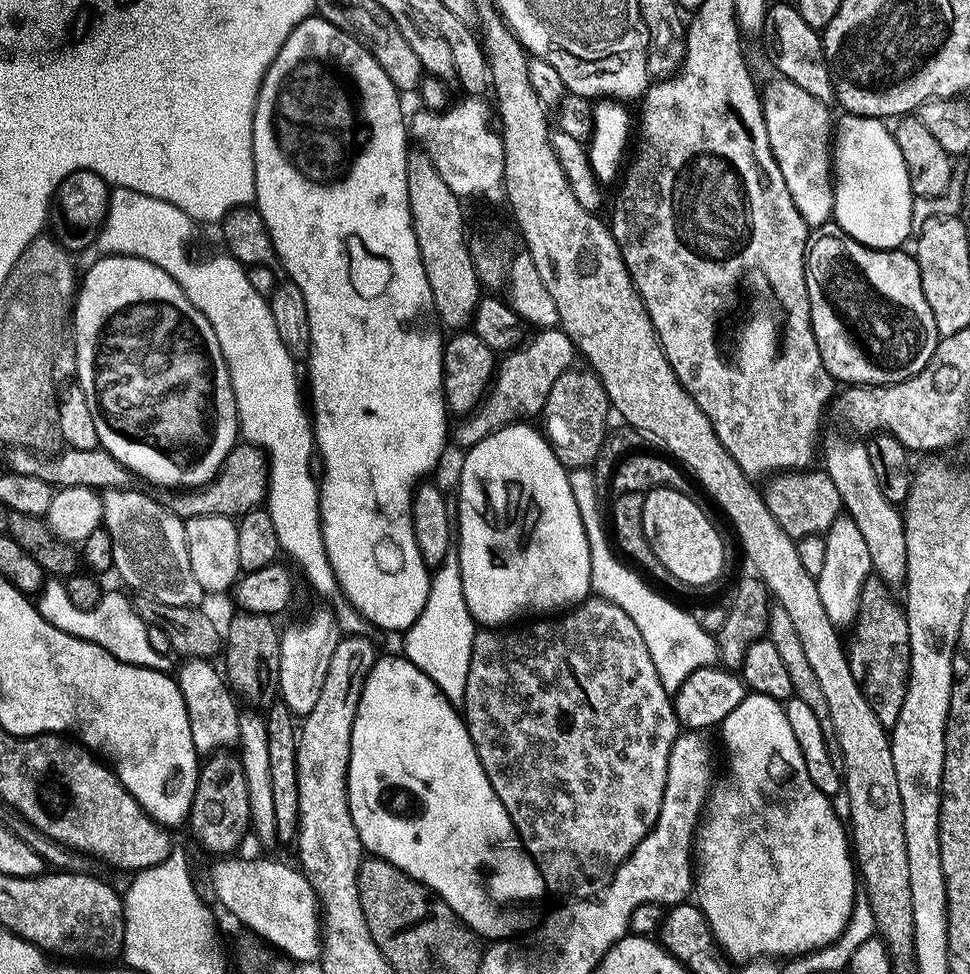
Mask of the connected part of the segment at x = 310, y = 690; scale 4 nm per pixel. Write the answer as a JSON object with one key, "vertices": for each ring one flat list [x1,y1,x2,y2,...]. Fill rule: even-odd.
{"vertices":[[316,612,306,624,285,631,281,642,281,676,279,699,292,711,293,717,305,718,311,714,325,689,331,659,340,644,342,633,336,620,328,612]]}

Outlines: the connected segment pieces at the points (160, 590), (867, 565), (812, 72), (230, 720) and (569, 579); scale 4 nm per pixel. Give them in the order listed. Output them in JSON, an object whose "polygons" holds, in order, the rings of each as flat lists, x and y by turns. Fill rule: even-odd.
{"polygons":[[[108,490,103,493,104,523,113,540,113,566,136,592,149,601,166,606,200,608,206,594,194,578,190,550,184,529,185,521,163,503,137,490]],[[849,518,836,520,824,536,824,541,826,542,826,566,822,569,816,585,822,594,822,606,826,606,826,614,830,614,830,622,835,624,837,629,848,630,859,618,862,592,868,577,874,572,870,546,866,546,862,530]],[[773,3,765,18,762,40,768,43,771,67,777,68,783,79,789,80,794,86,800,86,821,103,831,105,837,99,836,82,832,79,832,71,828,69,828,61,824,59,821,33,806,24,796,6,791,3]],[[206,660,185,661,179,667,176,680,187,703,196,752,202,758,235,749,239,745,241,734,239,720,241,707,238,708,237,699,221,671,218,672,213,666,211,661]],[[521,422,518,424,509,424,508,427,500,429,499,432,496,432,490,438,486,438,478,446,467,449,466,455,468,456,464,460,464,469,460,472,460,512,458,508,458,553,460,555,461,562,461,576,462,576,462,587,465,590,466,604,469,607,470,614,473,615,473,618,476,620,477,625,484,630,500,630,505,626,515,625,517,622,515,620,520,620,523,616,536,616,539,612,548,612,544,614,560,614,565,610,575,609,577,606,584,603,585,600,589,599,593,595,592,590,592,555,590,554,590,542,588,541,588,535,586,534,586,526,582,522,582,514,578,510,578,502,574,502,574,490,572,489,572,478,570,472,567,468,564,468,562,462,558,460,555,456,554,450,548,444,548,439,545,436,545,433,541,431,538,427,533,426,528,422]]]}

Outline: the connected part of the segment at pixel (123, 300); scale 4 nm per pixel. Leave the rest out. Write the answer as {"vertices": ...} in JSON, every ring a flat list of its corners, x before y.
{"vertices":[[105,255,84,276,84,285,79,285,78,299,74,304,74,320,76,316,76,372,80,375,78,387,84,391,90,402,90,411,94,414,94,423,100,439,99,447,111,456,123,468,127,468,133,477,145,480,148,484,157,484,160,488,176,488,172,490,199,490,207,488,216,481,224,463,230,458,232,451,241,443,240,419,238,418,238,402,234,398,234,386,230,378,230,370,226,358,222,354,222,346,218,342,218,334,214,334,214,326,186,298,186,294,158,266,133,256]]}

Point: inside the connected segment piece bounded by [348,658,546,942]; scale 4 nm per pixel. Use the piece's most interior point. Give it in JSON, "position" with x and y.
{"position":[420,798]}

